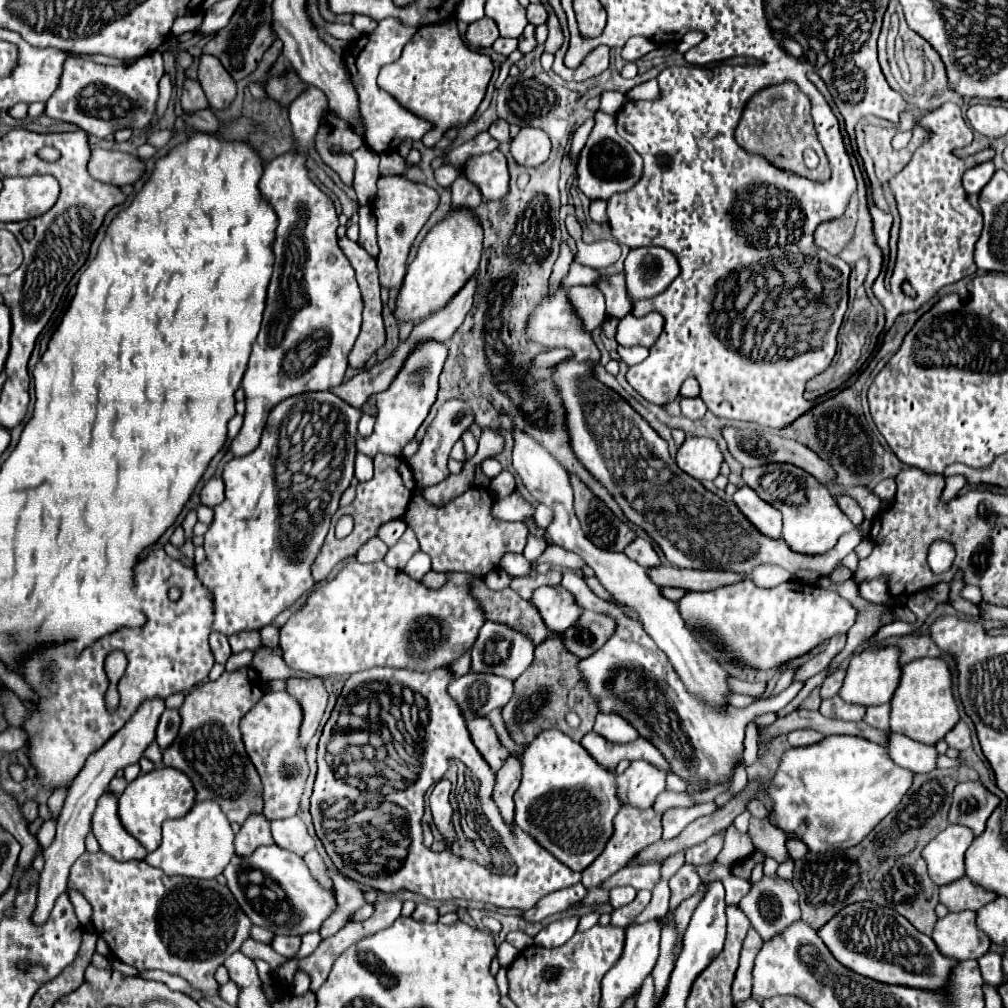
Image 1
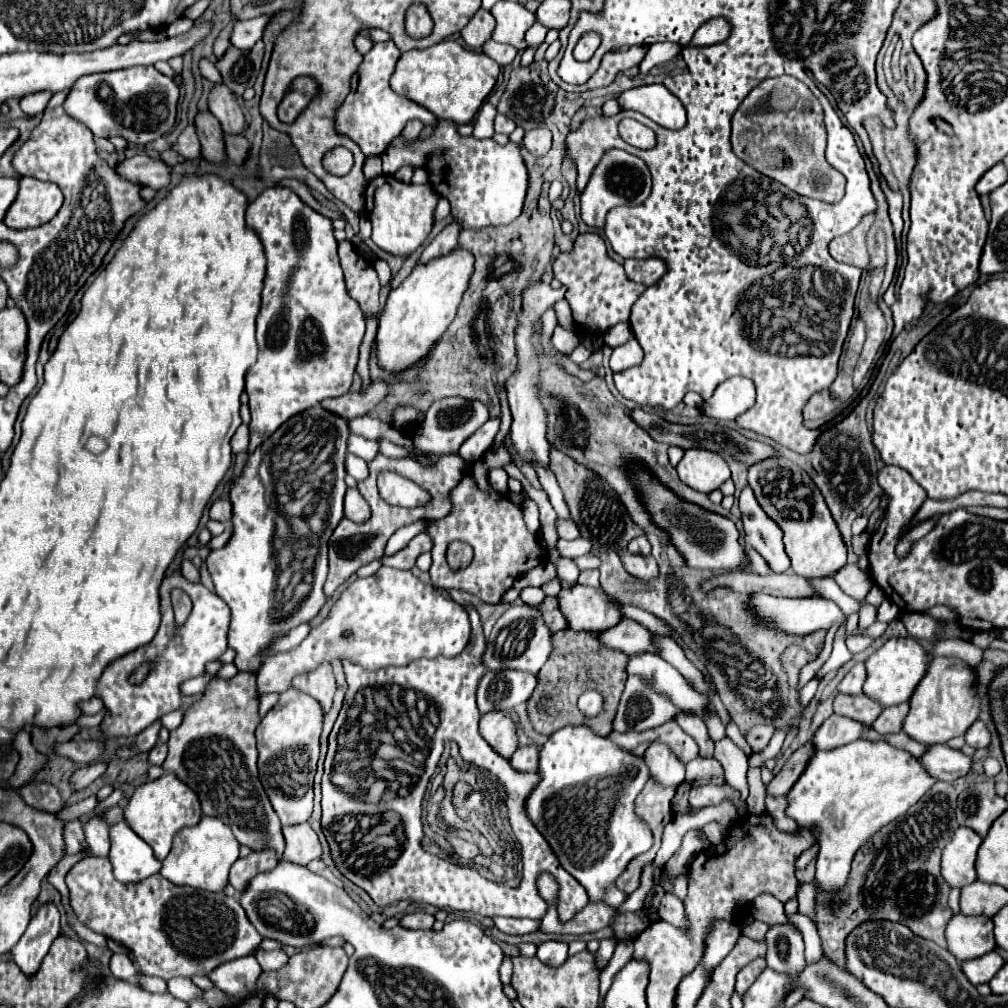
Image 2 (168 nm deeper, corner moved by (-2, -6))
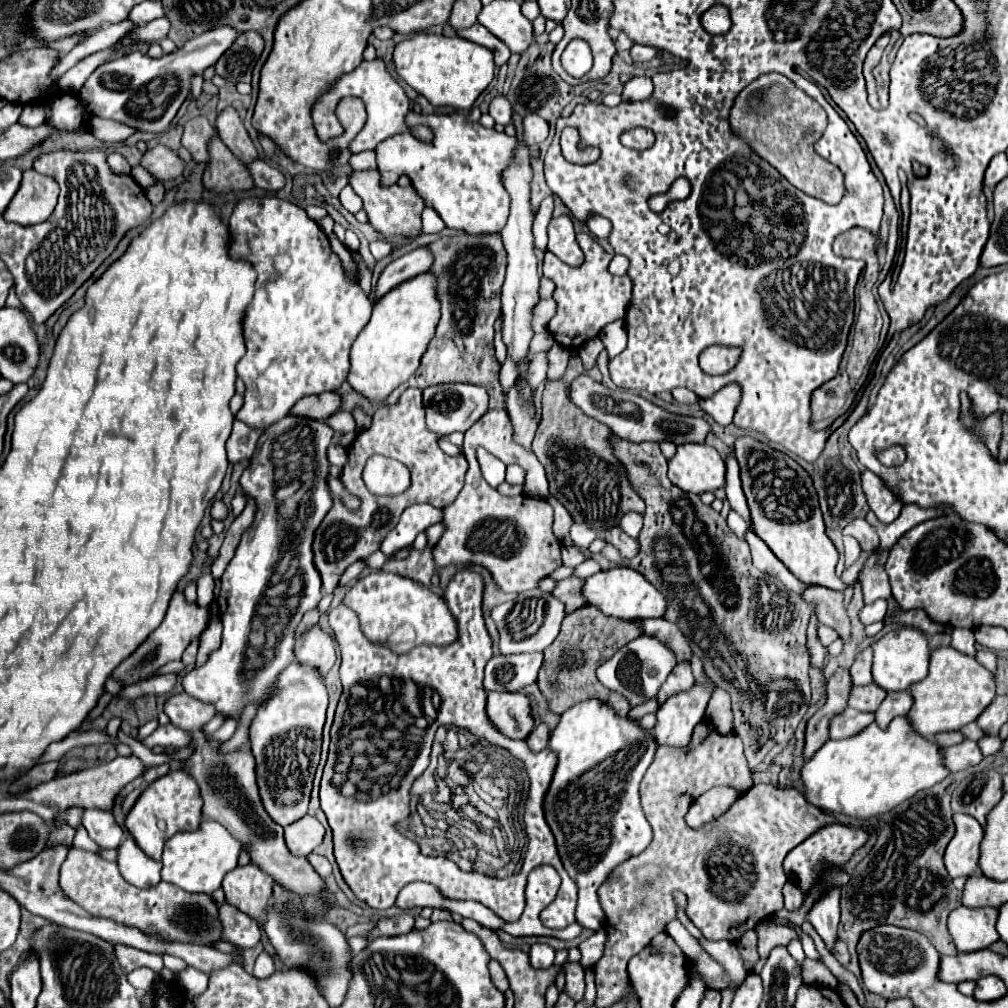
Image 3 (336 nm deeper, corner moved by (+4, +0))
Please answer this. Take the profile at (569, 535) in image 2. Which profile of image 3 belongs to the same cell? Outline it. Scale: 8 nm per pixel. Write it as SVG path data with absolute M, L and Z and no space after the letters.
M572 524L572 528L570 528L570 538L574 540L574 544L578 544L582 548L588 548L596 536L598 534L594 534L594 530L588 528L586 524Z

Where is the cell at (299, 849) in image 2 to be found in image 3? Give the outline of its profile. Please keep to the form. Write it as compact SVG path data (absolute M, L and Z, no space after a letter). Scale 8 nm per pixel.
M304 816L294 824L284 826L286 846L294 856L308 856L316 846L322 844L324 826L314 816Z

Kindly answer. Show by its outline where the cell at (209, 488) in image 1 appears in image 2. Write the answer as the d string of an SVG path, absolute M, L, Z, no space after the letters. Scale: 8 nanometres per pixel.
M216 500L210 508L210 518L218 520L218 522L230 522L232 518L232 504L228 500Z

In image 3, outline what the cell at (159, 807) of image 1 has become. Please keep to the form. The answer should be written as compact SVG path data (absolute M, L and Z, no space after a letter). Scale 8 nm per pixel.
M172 770L144 788L144 792L138 796L136 804L126 816L126 828L136 840L136 844L152 860L160 860L164 842L170 836L174 836L176 832L196 830L200 826L200 820L202 820L200 808L202 808L202 798L196 782L184 770Z

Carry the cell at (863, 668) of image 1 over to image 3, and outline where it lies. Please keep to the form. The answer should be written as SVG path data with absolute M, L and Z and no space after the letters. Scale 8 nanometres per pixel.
M898 628L886 632L878 642L872 644L874 650L874 664L872 664L872 682L882 686L888 692L908 690L914 682L920 682L928 674L928 658L930 648L926 636L914 628Z

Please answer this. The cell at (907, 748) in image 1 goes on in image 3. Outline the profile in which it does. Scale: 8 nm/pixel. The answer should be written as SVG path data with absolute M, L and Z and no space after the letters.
M972 740L960 742L958 746L942 748L940 754L942 754L942 764L948 768L950 774L966 770L966 768L972 768L984 758L980 748L978 748L978 744L972 742Z

